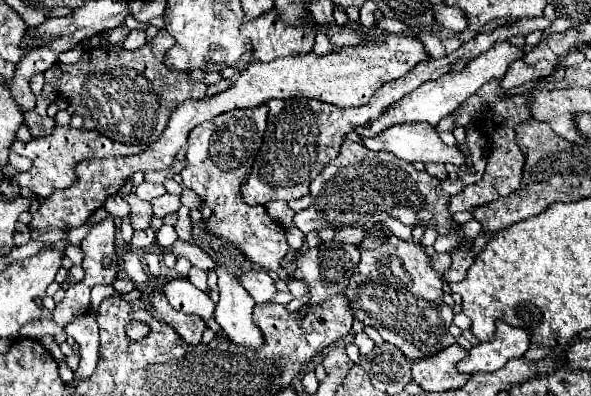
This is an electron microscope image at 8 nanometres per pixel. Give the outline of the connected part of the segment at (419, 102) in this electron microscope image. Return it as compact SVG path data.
M496 42L496 46L492 46L492 50L488 50L488 52L480 54L480 56L476 56L474 60L470 60L464 66L464 70L460 70L460 72L448 72L448 74L444 74L444 76L440 76L440 78L436 78L432 82L422 84L414 92L406 94L400 102L396 102L394 106L390 106L386 114L382 114L378 120L374 120L370 124L370 128L358 126L354 130L356 130L358 136L370 136L370 134L376 136L378 132L382 132L382 130L386 130L386 128L390 128L394 124L402 124L402 122L428 122L428 124L436 126L444 116L452 114L468 96L472 96L482 84L486 84L490 80L504 78L508 66L514 60L520 60L522 56L524 56L524 50L512 46L510 42Z

